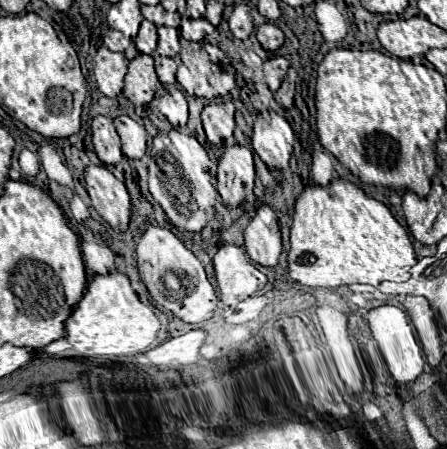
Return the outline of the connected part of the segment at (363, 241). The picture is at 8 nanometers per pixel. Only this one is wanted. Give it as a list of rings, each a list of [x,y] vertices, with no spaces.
[[[333,180],[327,186],[307,186],[297,198],[295,216],[291,224],[291,248],[289,248],[289,276],[313,288],[335,288],[345,284],[371,284],[379,286],[385,280],[405,282],[409,280],[409,270],[417,264],[413,244],[405,228],[393,218],[389,208],[375,198],[367,196],[361,188],[349,180]]]

